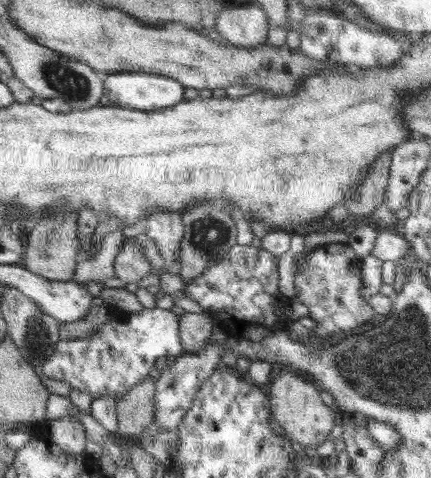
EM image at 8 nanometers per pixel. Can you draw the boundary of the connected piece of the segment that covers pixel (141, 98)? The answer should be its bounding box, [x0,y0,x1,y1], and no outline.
[103,72,186,111]

